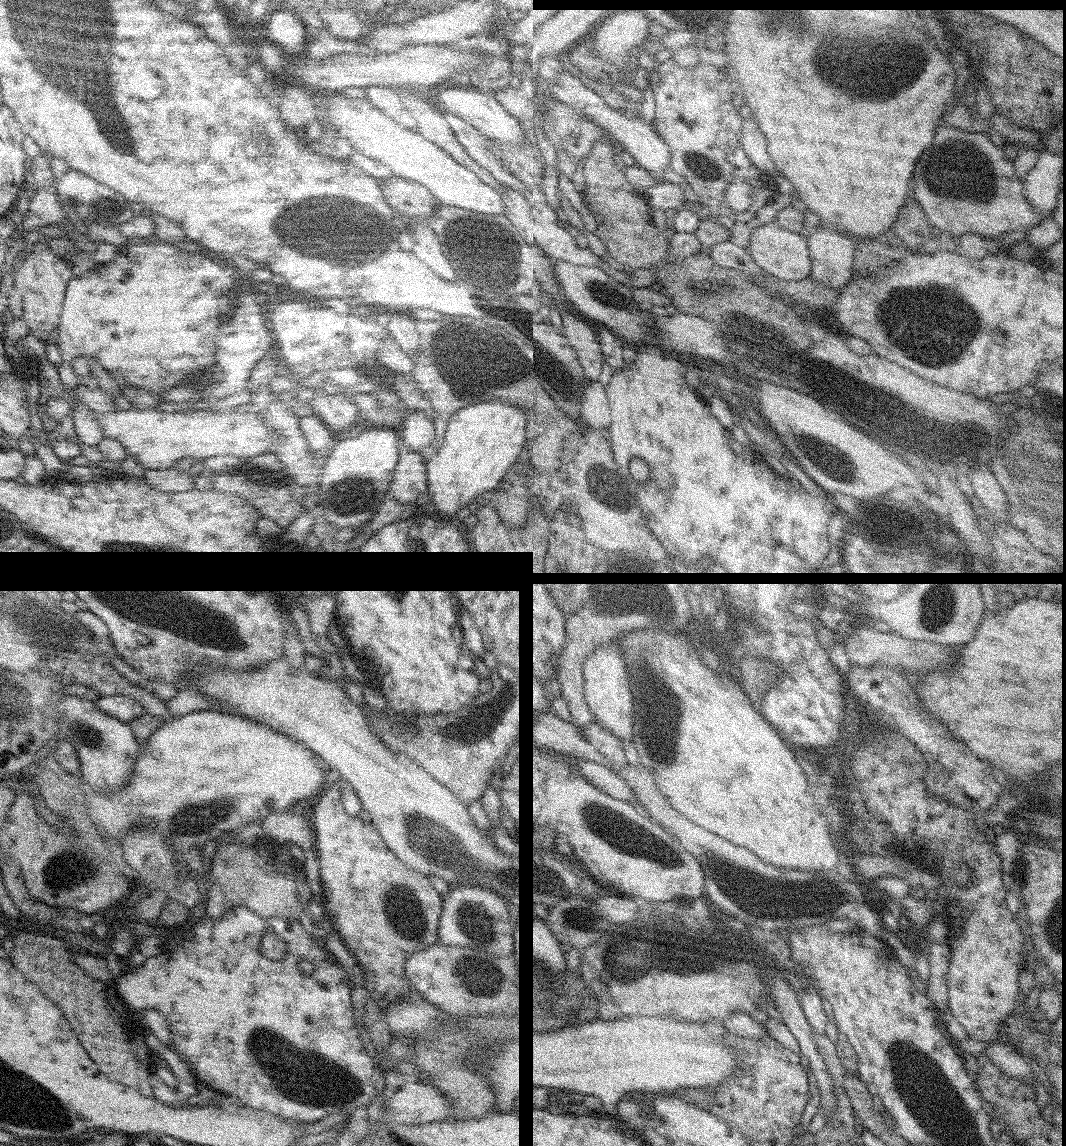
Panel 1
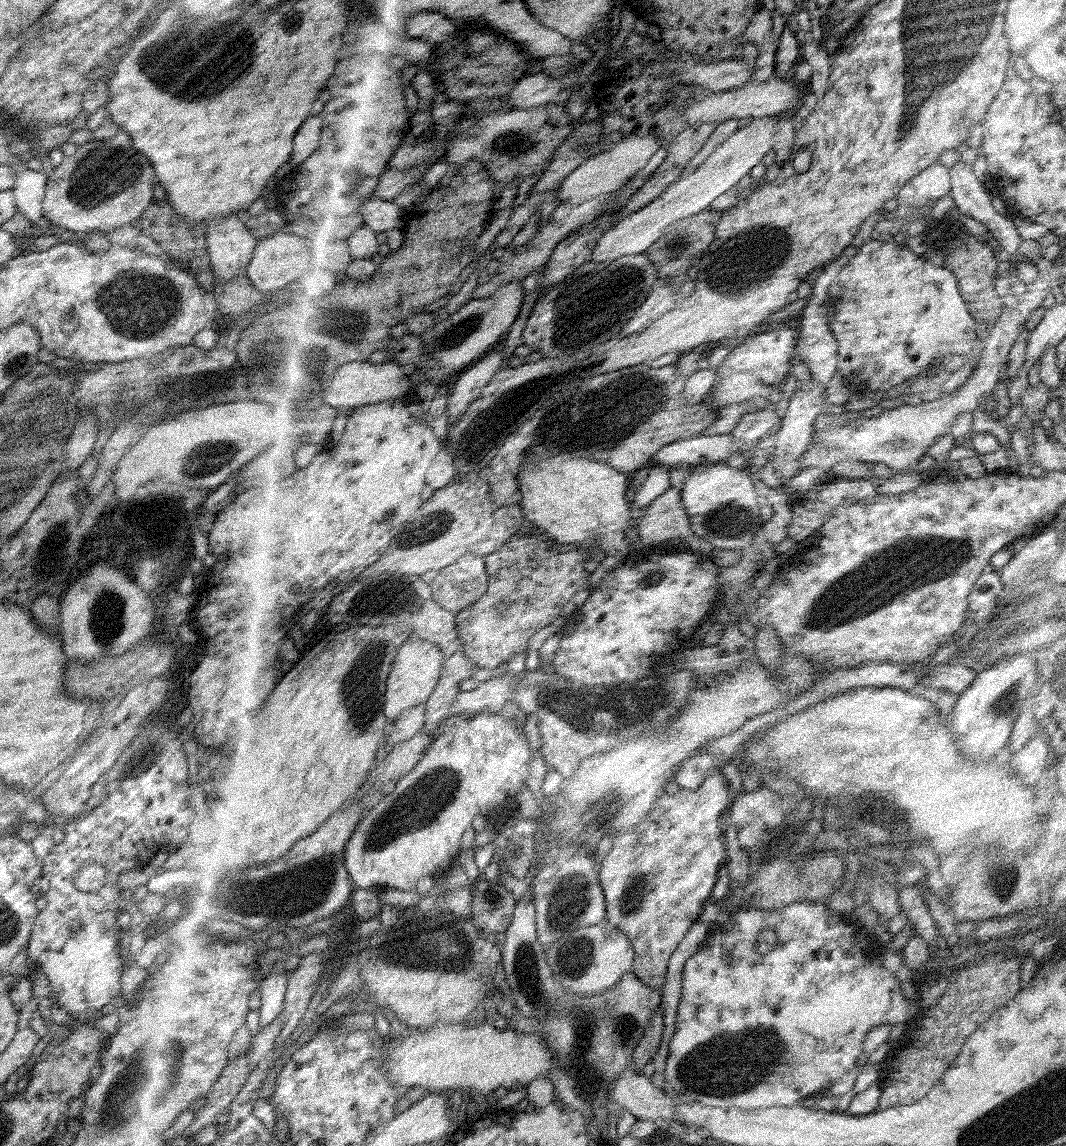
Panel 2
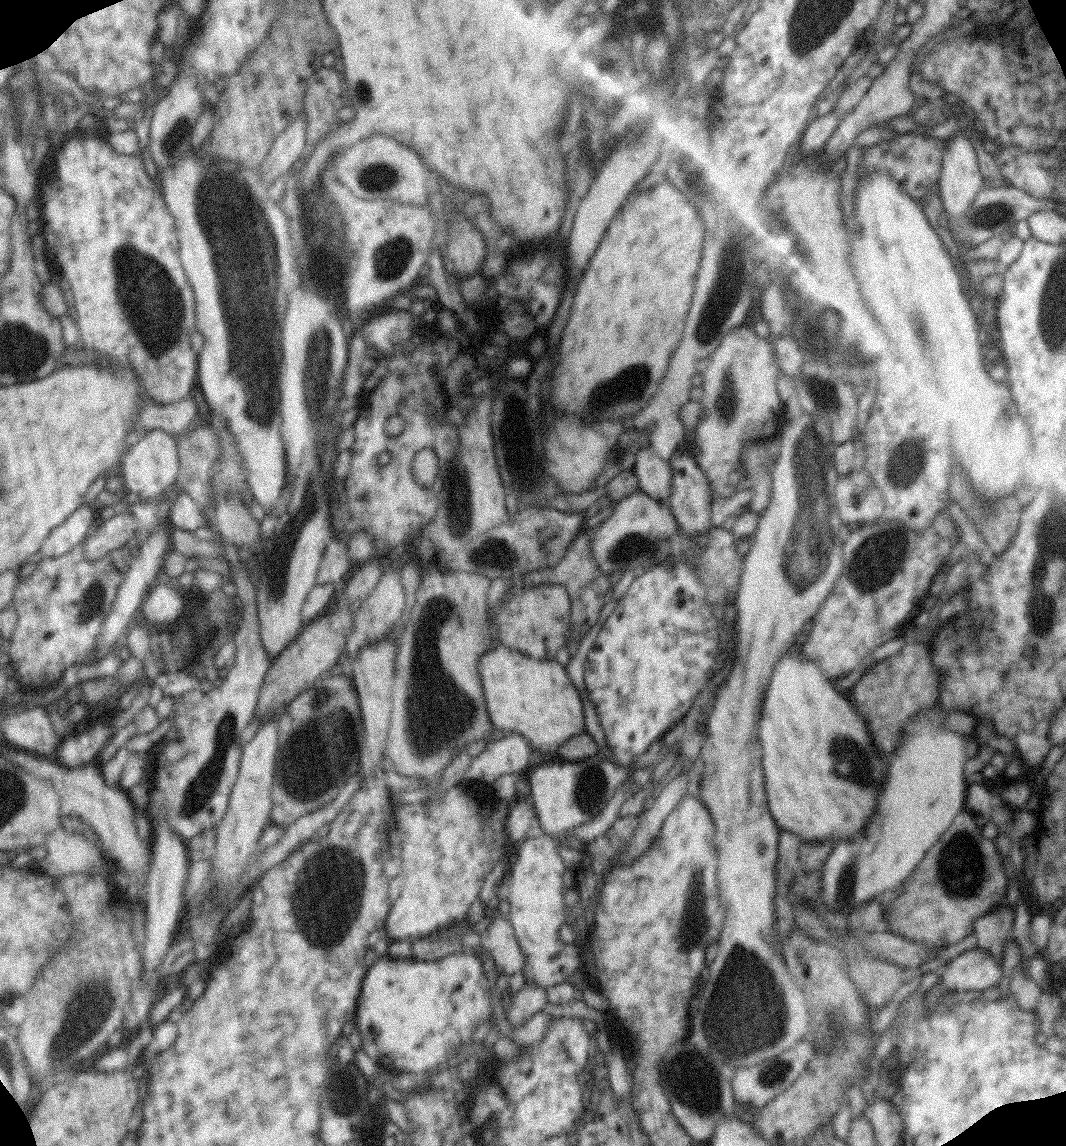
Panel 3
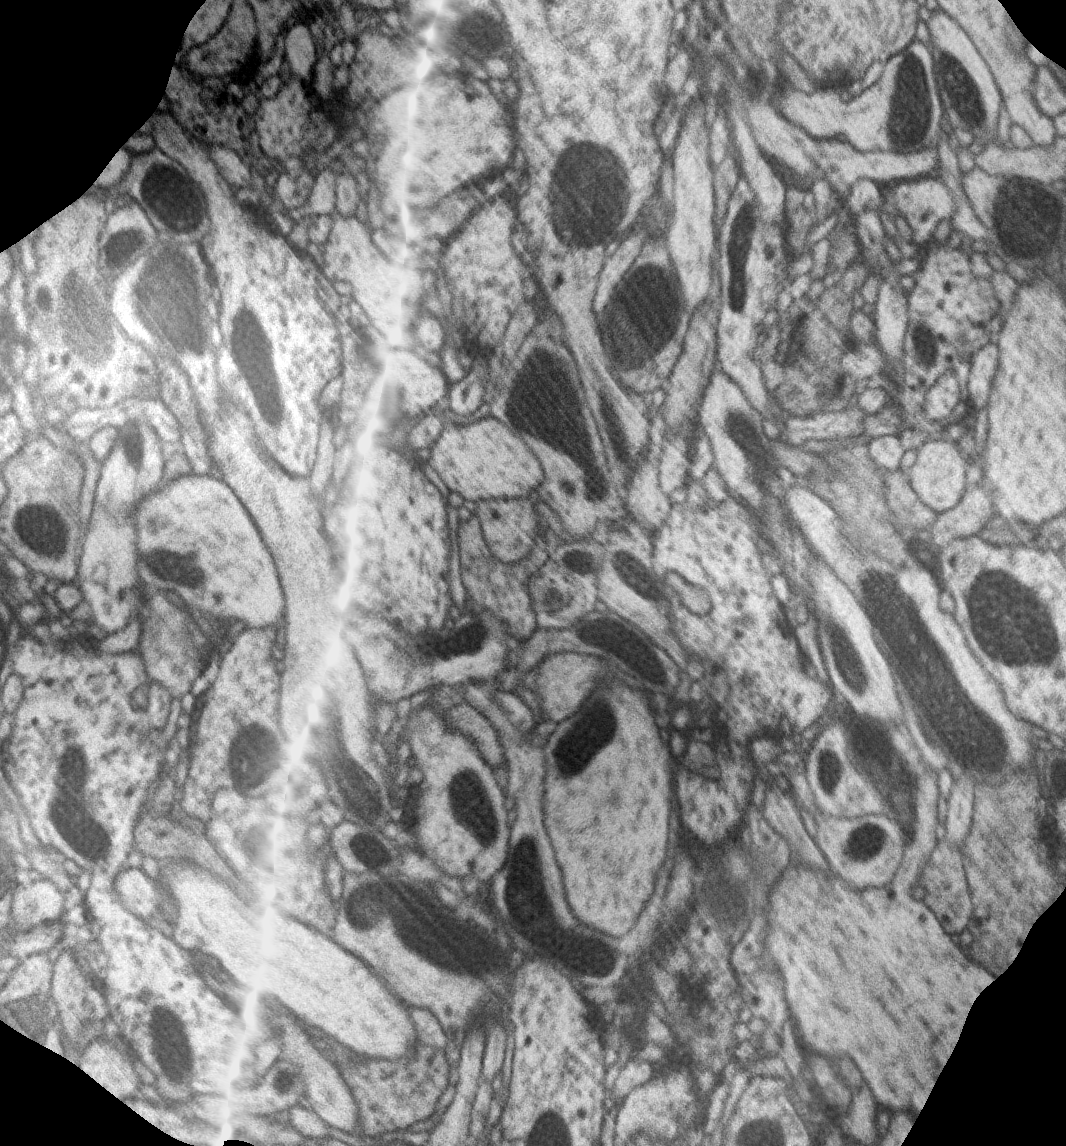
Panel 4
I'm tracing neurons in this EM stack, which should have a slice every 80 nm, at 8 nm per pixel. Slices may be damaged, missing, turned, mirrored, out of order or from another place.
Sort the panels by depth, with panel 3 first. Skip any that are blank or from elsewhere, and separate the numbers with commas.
3, 4, 1, 2

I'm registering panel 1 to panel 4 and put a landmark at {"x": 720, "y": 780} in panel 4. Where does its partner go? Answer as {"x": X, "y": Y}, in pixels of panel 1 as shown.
{"x": 790, "y": 671}

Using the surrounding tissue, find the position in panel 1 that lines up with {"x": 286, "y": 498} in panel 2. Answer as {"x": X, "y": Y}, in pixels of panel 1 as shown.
{"x": 739, "y": 462}

